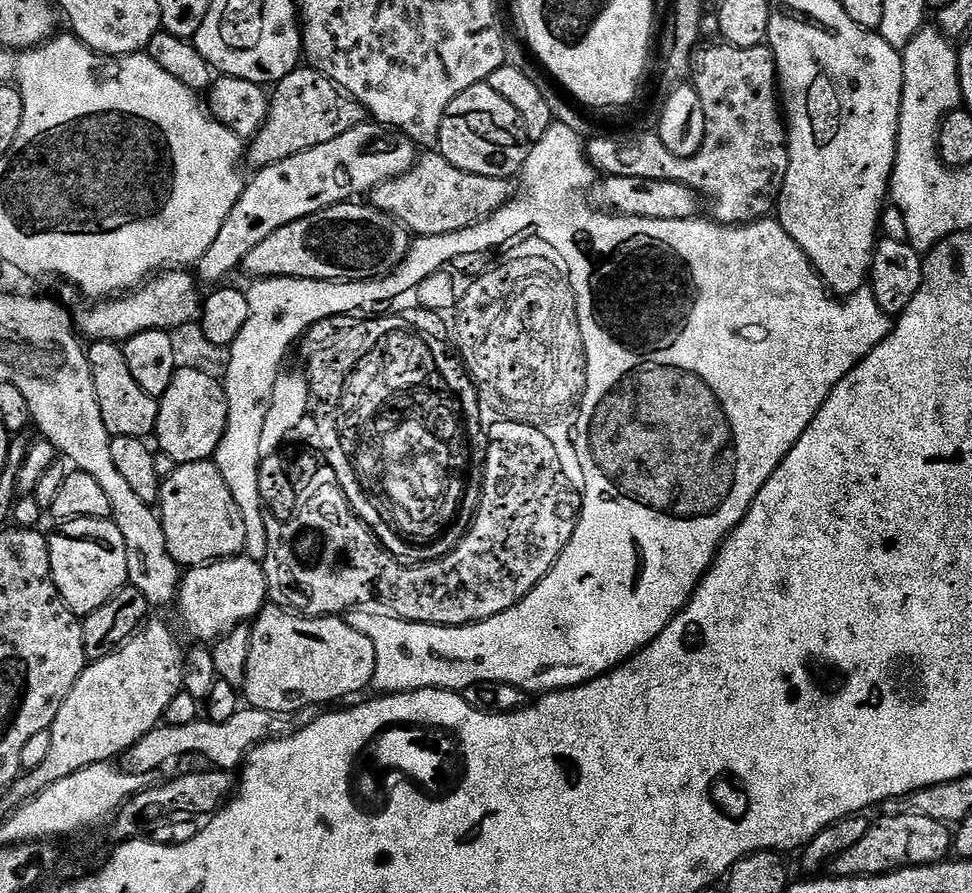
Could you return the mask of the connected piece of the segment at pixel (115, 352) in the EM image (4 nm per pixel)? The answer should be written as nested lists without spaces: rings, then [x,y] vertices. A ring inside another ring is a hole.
[[[97,340],[87,345],[86,351],[90,370],[94,374],[94,390],[98,394],[98,407],[102,409],[102,422],[106,422],[106,430],[109,434],[112,437],[125,436],[139,440],[151,437],[156,431],[160,402],[157,397],[146,394],[146,390],[142,390],[142,386],[138,386],[138,382],[134,382],[134,378],[130,374],[130,366],[126,366],[126,354],[123,347],[111,340]]]

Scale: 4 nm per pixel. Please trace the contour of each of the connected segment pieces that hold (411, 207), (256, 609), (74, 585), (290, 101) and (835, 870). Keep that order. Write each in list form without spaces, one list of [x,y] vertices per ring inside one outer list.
[[[439,151],[425,152],[428,153],[423,153],[407,172],[382,182],[370,193],[372,207],[390,214],[409,233],[421,237],[457,232],[486,219],[512,199],[514,188],[508,180],[458,170]]]
[[[241,554],[228,560],[192,566],[183,573],[178,593],[180,616],[196,642],[215,642],[238,625],[255,620],[269,603],[263,563]]]
[[[78,518],[63,521],[59,527],[57,532],[47,533],[54,586],[58,586],[68,609],[83,618],[98,606],[106,606],[128,584],[126,542],[122,542],[122,530],[111,519]]]
[[[311,66],[298,67],[275,85],[268,118],[247,145],[247,163],[259,170],[274,162],[282,162],[294,154],[302,154],[302,150],[322,146],[322,142],[330,142],[338,138],[338,134],[346,134],[346,130],[365,123],[365,120],[364,108],[354,97],[341,92],[334,81]]]
[[[902,814],[898,818],[880,816],[877,821],[877,824],[876,821],[869,823],[866,835],[859,842],[854,842],[850,850],[833,859],[830,865],[833,877],[882,876],[886,872],[896,871],[897,868],[939,864],[953,851],[953,829],[942,822],[934,822],[934,818]]]

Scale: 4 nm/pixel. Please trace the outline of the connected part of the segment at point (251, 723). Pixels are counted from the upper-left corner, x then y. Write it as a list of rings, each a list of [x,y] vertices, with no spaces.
[[[244,706],[234,714],[234,718],[226,722],[198,718],[186,726],[170,726],[161,723],[124,753],[122,768],[132,776],[148,778],[155,768],[168,763],[171,765],[179,760],[182,754],[206,754],[209,765],[220,770],[236,770],[248,759],[248,754],[253,748],[257,748],[259,744],[265,744],[268,740],[279,740],[281,736],[297,732],[299,728],[304,728],[311,720],[315,720],[317,715],[316,708],[303,708],[290,714],[278,714],[270,710]]]

